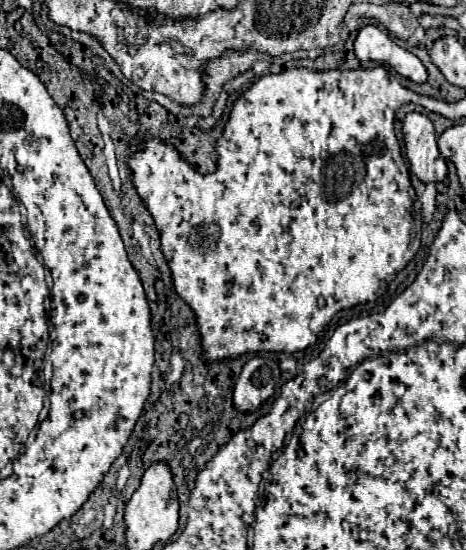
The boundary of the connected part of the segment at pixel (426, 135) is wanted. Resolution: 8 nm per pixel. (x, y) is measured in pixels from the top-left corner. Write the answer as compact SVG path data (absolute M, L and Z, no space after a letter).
M411 112L403 120L403 134L413 174L425 184L443 182L447 176L447 164L437 148L433 122L421 112Z

